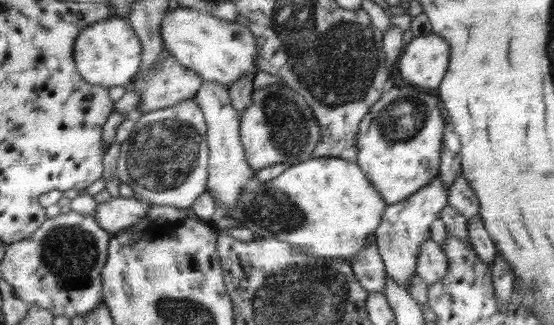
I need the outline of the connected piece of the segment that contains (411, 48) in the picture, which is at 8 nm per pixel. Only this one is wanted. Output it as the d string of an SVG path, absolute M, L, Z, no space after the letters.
M435 33L415 37L399 55L397 69L409 84L431 89L439 88L447 74L450 59L449 43Z

